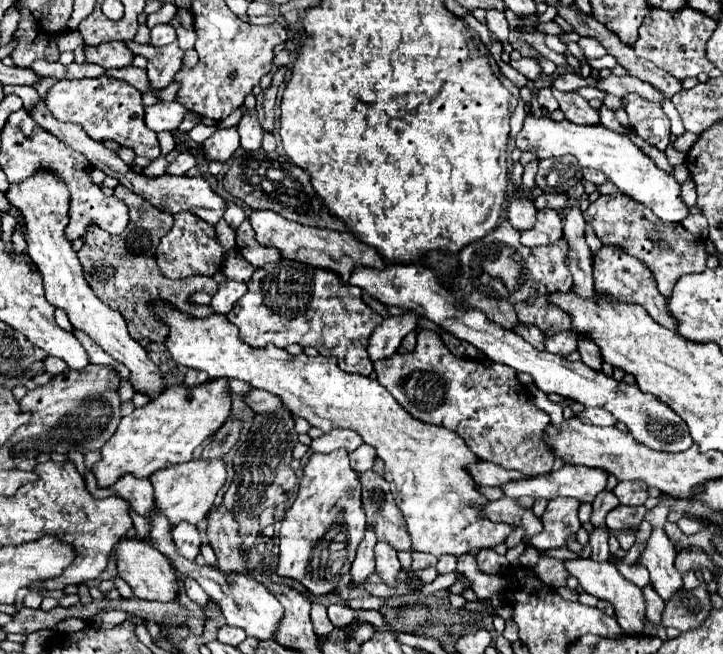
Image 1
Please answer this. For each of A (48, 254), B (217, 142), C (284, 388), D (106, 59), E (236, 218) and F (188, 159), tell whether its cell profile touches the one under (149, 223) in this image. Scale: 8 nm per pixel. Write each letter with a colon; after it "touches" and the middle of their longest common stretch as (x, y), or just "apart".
A: touches (103, 301)
B: apart
C: touches (161, 320)
D: apart
E: apart
F: apart

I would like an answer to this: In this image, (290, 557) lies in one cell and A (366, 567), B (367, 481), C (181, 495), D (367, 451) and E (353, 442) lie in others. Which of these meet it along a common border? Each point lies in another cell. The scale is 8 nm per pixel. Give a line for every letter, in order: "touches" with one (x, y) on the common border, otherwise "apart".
A: touches (356, 548)
B: touches (361, 500)
C: apart
D: touches (350, 465)
E: touches (331, 451)

